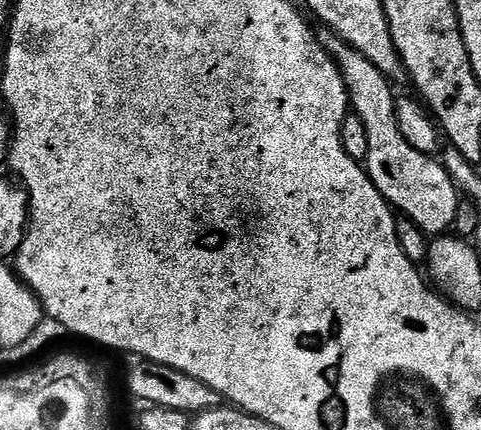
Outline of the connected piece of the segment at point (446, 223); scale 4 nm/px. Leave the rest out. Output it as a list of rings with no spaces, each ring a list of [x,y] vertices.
[[[332,33],[326,36],[323,42],[345,79],[352,114],[363,117],[363,125],[367,125],[369,156],[365,158],[364,166],[368,170],[369,179],[389,202],[389,206],[419,225],[426,236],[440,237],[446,234],[456,221],[459,192],[446,173],[444,162],[432,155],[419,153],[419,149],[411,149],[411,145],[407,145],[407,137],[399,133],[397,99],[393,95],[394,84],[389,78],[375,65],[371,65],[363,53],[348,47]]]

